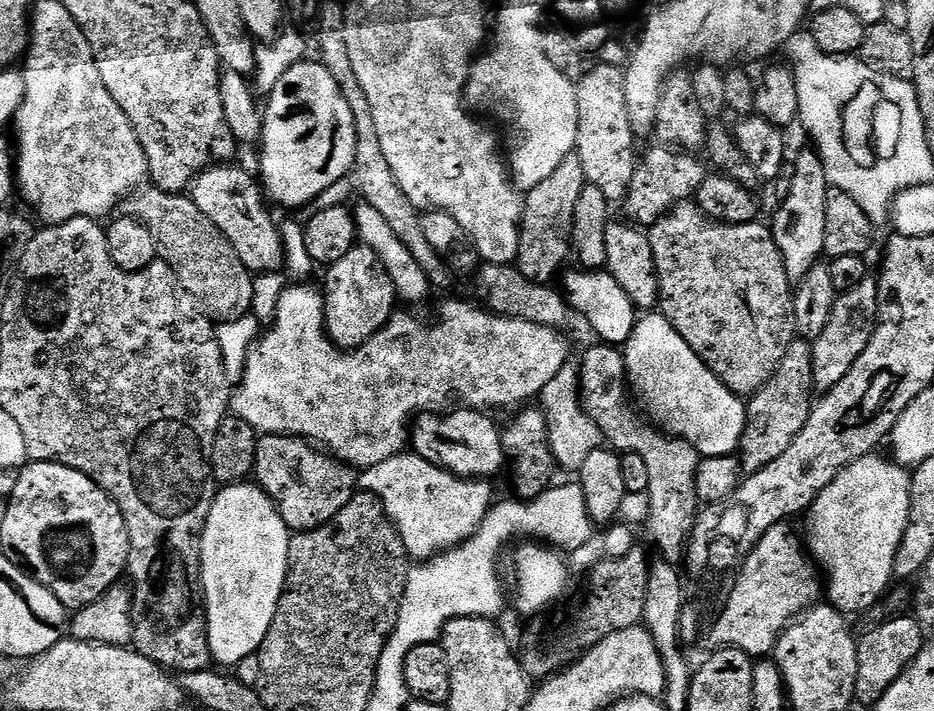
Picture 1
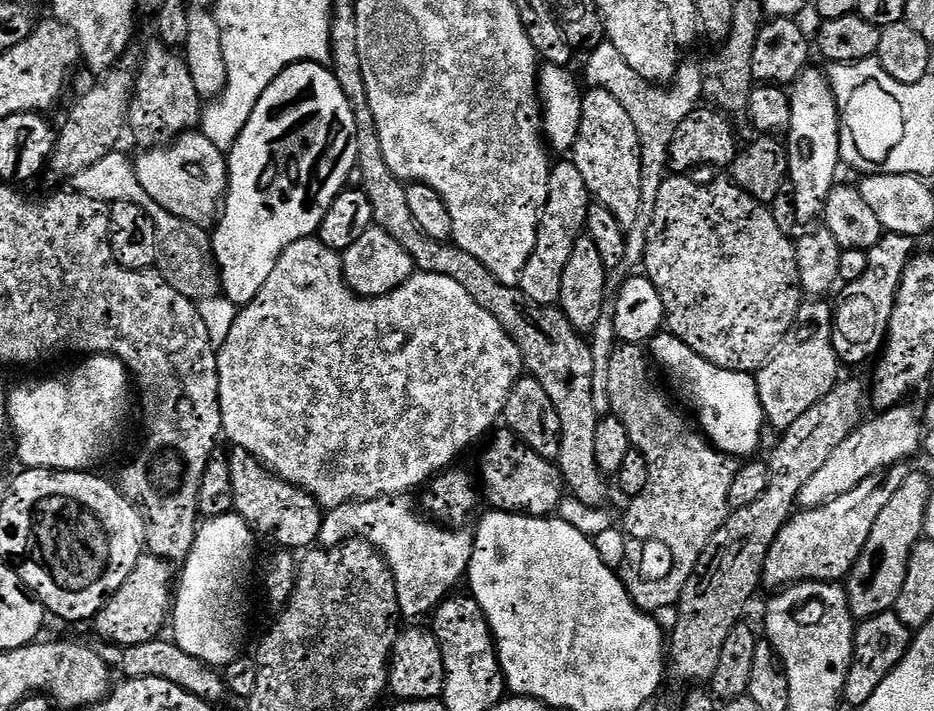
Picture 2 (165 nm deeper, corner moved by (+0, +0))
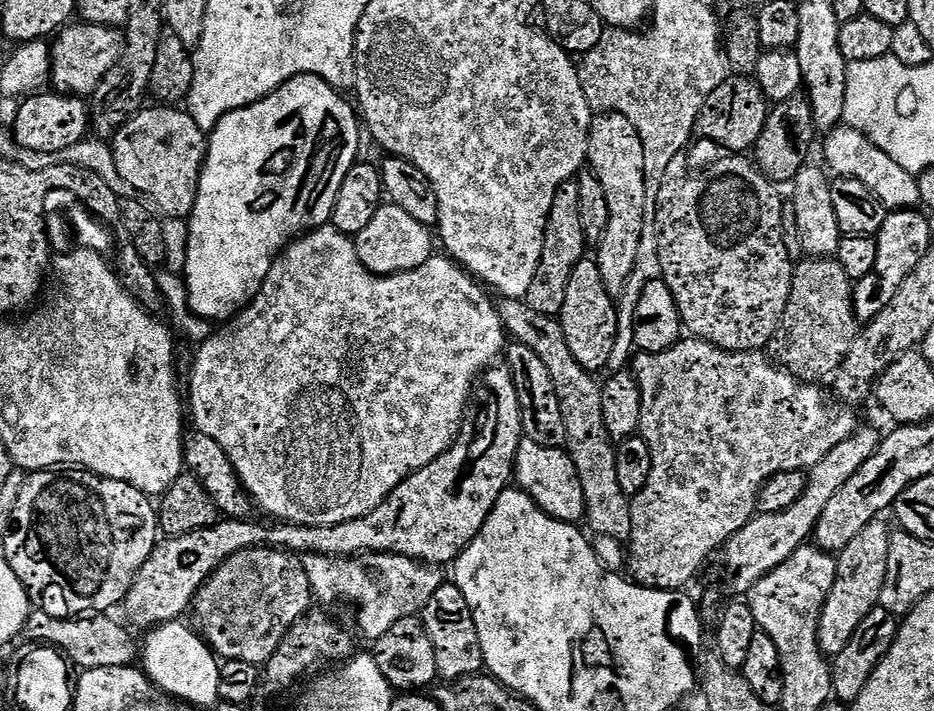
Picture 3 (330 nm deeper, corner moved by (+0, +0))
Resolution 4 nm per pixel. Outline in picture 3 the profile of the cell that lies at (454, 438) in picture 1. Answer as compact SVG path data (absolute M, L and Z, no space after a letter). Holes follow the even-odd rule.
M521 439L516 451L514 480L520 491L526 493L548 516L563 524L576 524L585 519L584 495L578 470L564 448L538 446L538 442Z

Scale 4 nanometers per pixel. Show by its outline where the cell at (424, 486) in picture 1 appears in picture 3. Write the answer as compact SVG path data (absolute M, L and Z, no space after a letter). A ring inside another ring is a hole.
M380 554L375 557L376 565L371 568L360 562L340 562L335 556L307 557L304 569L310 578L313 597L324 604L332 604L336 595L342 599L357 604L356 624L368 642L374 642L394 626L394 622L402 622L402 618L423 613L426 602L434 598L434 590L445 583L439 567L411 560L405 556ZM340 564L340 565L336 565Z

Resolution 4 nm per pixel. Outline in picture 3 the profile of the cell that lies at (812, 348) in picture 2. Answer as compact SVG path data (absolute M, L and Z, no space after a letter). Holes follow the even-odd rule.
M834 258L801 261L793 267L788 305L767 351L791 376L805 382L820 382L824 375L827 377L838 371L858 335L856 311L852 305L854 281Z

